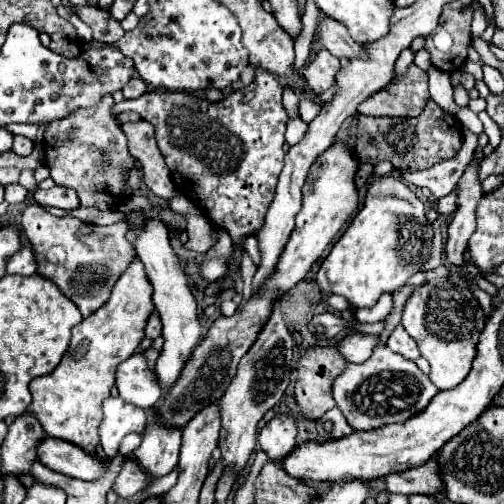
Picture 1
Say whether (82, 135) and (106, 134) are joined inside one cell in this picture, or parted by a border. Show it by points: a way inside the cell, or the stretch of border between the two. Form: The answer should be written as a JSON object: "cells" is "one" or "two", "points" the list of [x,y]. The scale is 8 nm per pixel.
{"cells":"one","points":[[94,136]]}

